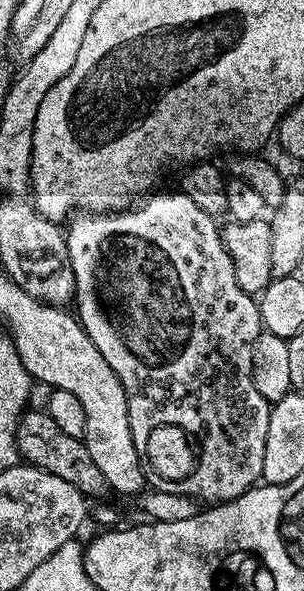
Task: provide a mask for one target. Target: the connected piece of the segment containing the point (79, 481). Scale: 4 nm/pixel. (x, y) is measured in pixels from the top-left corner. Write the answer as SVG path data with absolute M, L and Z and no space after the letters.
M27 410L22 413L16 430L16 446L19 457L25 463L43 468L48 474L56 474L56 478L64 478L64 482L72 482L72 486L88 490L91 497L102 498L105 497L102 496L105 492L111 491L110 483L104 478L104 473L96 467L92 454L88 454L86 441L64 434L64 430L60 430L60 426L56 426L56 422L52 422L52 418L44 410L38 412Z

